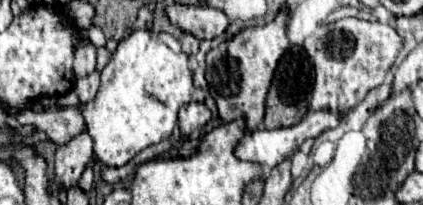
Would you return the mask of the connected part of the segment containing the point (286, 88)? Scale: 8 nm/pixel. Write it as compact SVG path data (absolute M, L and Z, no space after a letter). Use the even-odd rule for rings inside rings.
M290 46L288 52L280 58L278 68L274 72L274 80L272 86L268 90L268 98L266 98L266 118L264 118L264 126L268 130L276 130L276 128L284 128L284 126L292 126L298 124L304 116L304 112L308 110L308 100L310 100L310 92L312 90L312 82L314 82L314 72L312 72L312 62L306 56L302 46Z

